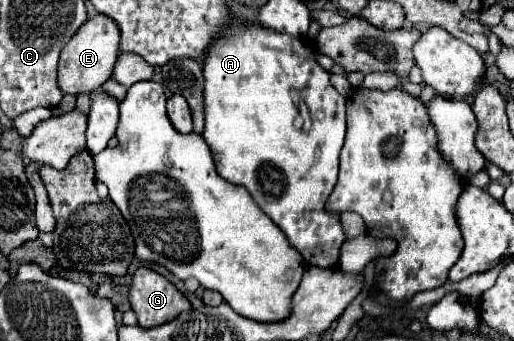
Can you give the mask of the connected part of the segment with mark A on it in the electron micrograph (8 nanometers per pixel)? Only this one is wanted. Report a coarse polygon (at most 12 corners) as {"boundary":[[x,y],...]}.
{"boundary":[[228,26],[204,140],[308,266],[340,260],[346,98],[314,44]]}

